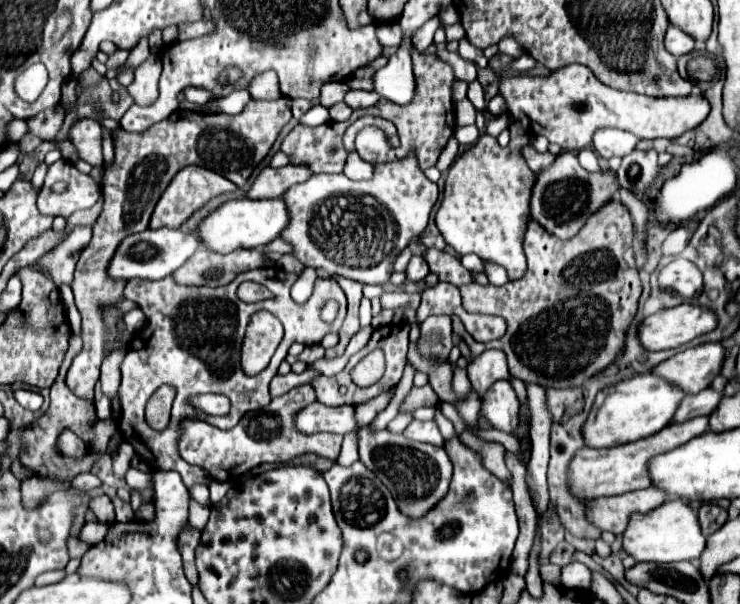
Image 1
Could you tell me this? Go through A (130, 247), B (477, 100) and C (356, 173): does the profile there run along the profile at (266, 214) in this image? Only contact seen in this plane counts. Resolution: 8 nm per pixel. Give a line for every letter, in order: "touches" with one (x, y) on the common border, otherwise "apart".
A: touches (200, 238)
B: apart
C: apart

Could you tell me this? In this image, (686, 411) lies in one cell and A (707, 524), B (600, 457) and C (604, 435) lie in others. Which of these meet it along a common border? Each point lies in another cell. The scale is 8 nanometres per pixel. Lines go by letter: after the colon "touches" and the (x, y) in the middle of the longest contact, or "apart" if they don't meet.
A: apart
B: touches (690, 418)
C: touches (679, 407)

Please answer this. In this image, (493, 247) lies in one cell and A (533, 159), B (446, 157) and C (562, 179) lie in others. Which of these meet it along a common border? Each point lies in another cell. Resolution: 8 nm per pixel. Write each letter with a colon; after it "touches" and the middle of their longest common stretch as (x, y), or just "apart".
A: touches (527, 164)
B: touches (453, 161)
C: touches (530, 198)

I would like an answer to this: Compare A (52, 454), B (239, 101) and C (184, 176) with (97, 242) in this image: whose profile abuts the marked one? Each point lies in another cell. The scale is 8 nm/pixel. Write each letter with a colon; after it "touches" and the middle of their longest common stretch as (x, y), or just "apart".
A: touches (66, 376)
B: touches (232, 113)
C: touches (178, 172)

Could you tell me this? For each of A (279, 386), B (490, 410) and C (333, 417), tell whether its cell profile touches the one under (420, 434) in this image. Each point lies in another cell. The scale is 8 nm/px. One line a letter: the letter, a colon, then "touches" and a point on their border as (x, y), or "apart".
A: apart
B: apart
C: apart

